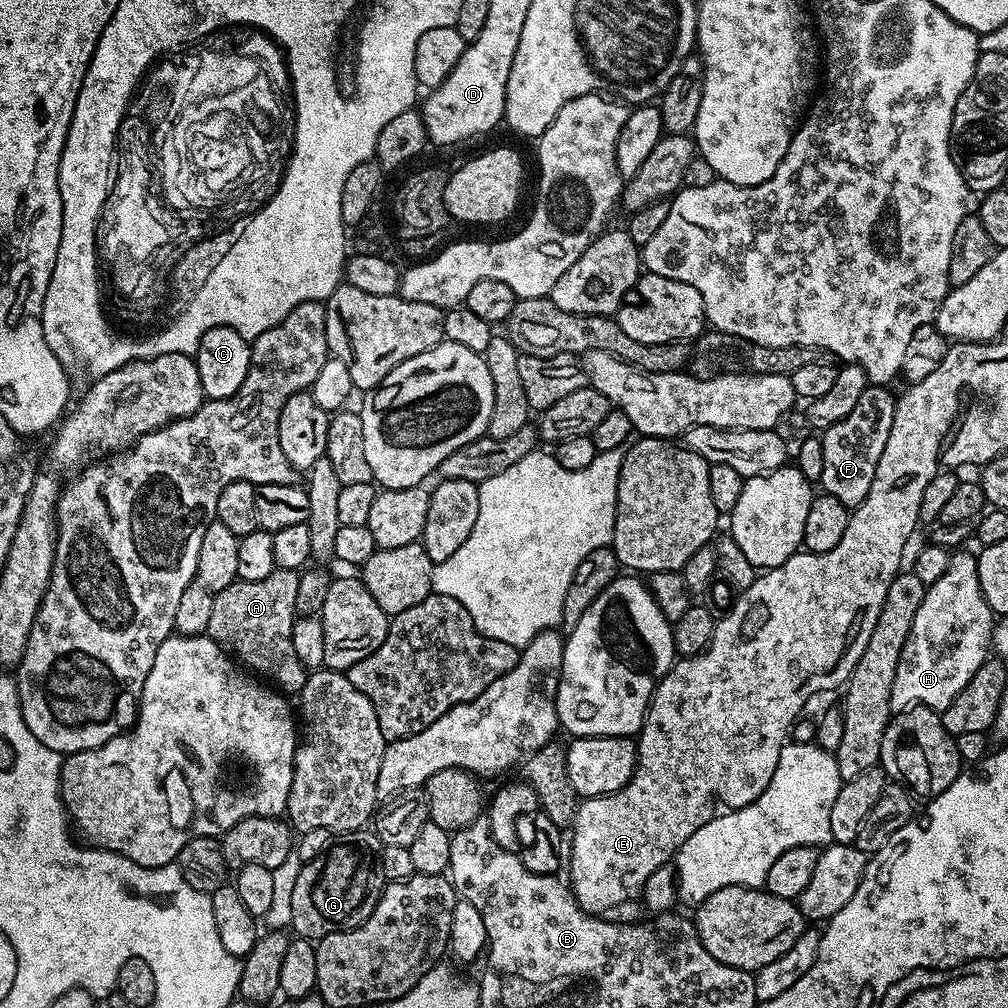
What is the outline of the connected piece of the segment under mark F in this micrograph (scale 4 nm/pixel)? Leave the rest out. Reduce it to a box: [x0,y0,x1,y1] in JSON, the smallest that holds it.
[818,384,897,509]

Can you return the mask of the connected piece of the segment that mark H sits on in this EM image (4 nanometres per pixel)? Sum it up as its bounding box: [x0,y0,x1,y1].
[890,551,994,713]

